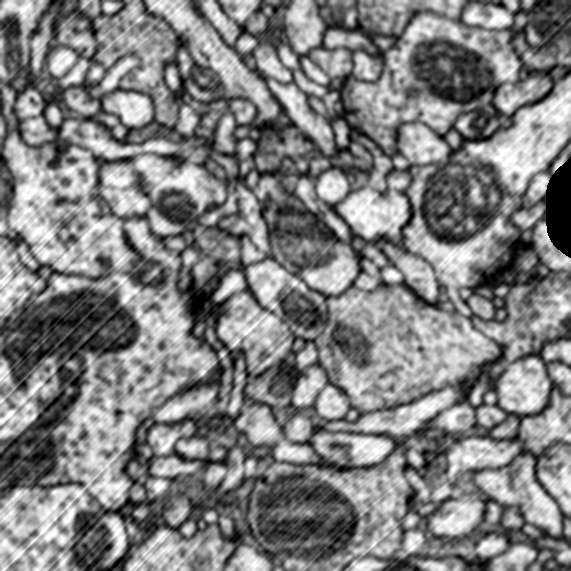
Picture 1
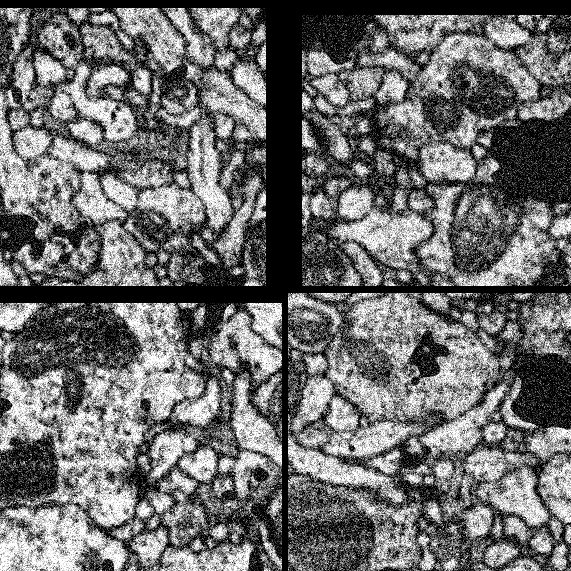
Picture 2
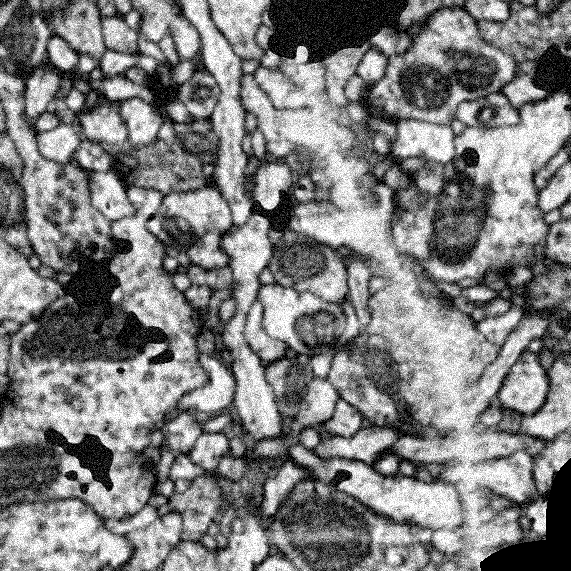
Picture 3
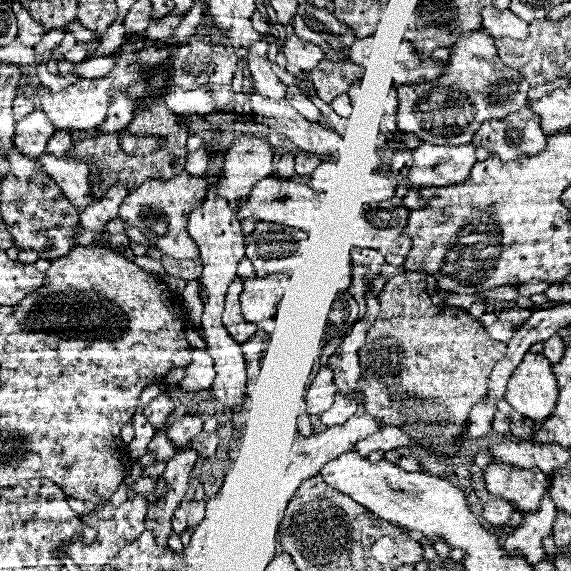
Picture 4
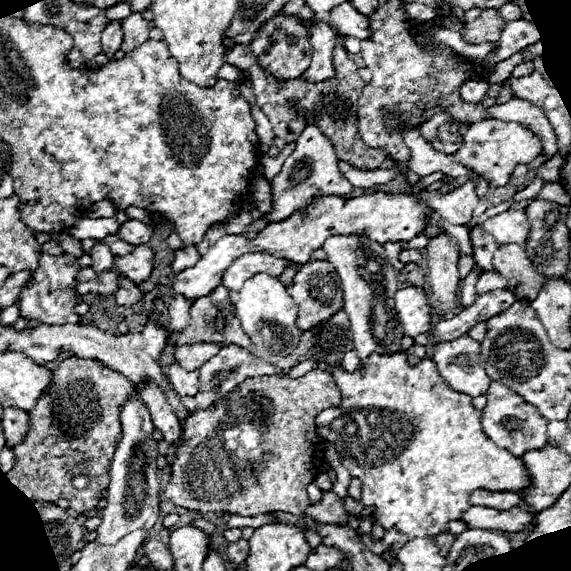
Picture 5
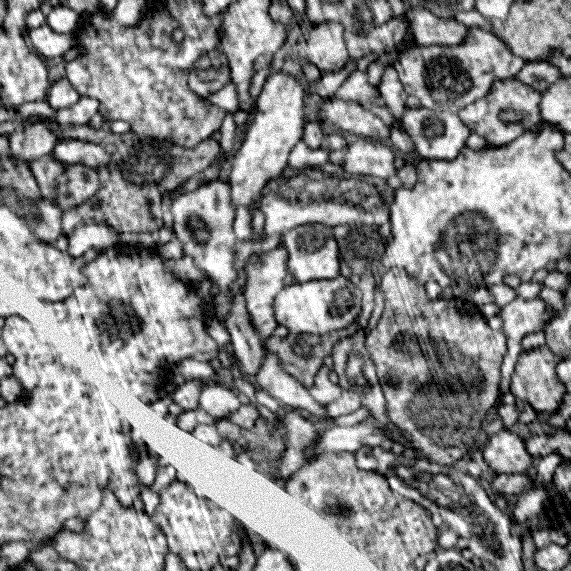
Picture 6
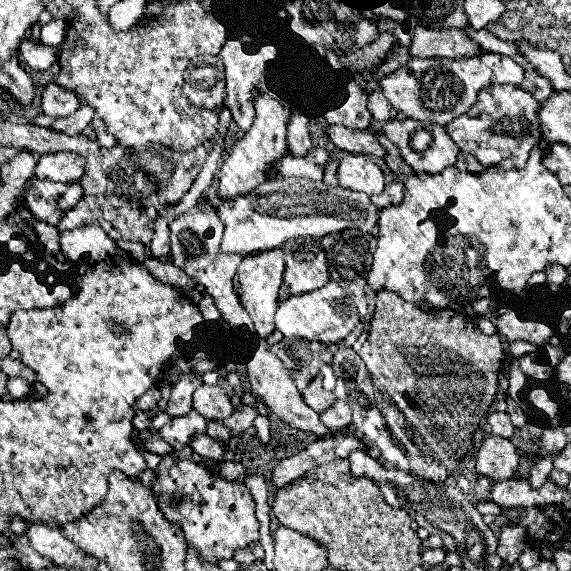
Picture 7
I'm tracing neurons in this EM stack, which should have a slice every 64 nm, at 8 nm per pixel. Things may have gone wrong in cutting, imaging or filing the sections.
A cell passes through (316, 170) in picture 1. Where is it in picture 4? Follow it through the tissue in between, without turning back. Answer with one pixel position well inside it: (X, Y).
(305, 163)

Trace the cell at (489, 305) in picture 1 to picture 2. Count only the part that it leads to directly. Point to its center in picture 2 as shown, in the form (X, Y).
(493, 323)

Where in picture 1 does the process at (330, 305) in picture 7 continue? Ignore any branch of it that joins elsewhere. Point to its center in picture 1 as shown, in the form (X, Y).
(274, 289)

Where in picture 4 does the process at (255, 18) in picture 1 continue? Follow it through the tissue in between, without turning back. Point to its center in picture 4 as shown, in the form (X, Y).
(259, 24)

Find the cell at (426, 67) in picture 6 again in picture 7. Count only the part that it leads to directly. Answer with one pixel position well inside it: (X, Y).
(439, 91)

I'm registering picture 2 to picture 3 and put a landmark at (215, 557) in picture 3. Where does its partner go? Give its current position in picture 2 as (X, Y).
(208, 564)

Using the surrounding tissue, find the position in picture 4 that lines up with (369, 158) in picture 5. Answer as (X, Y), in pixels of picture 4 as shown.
(178, 152)

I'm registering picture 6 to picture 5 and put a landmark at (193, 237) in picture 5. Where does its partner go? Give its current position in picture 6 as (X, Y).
(210, 351)

